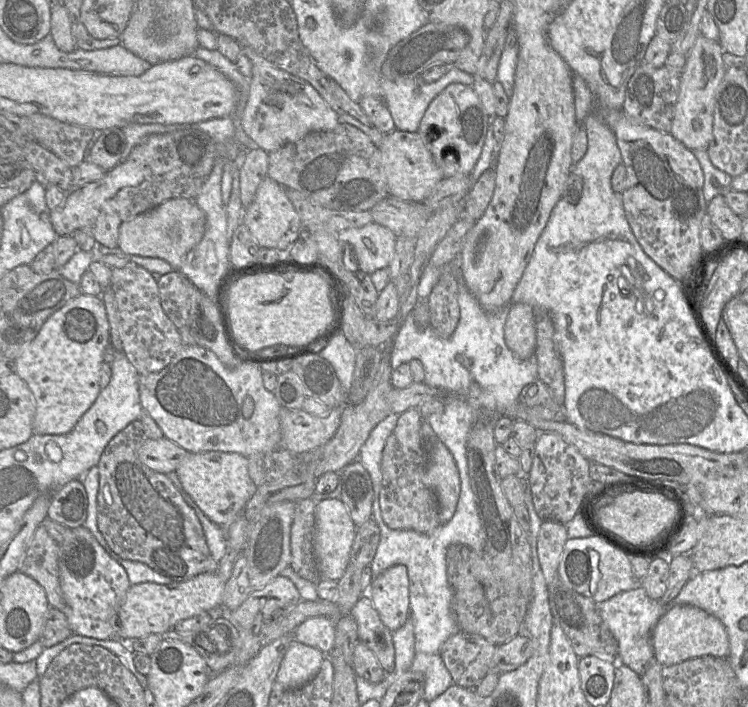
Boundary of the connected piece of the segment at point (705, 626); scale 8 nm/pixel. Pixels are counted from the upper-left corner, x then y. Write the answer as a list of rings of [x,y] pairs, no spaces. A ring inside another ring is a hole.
[[[676,605],[668,610],[654,626],[651,632],[651,644],[654,659],[662,667],[702,656],[728,658],[731,653],[729,638],[722,622],[692,605]]]

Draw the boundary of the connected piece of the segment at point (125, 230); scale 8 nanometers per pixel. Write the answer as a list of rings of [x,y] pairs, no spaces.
[[[169,199],[154,209],[123,222],[119,228],[118,247],[128,255],[161,258],[174,270],[180,270],[187,253],[203,238],[205,225],[205,214],[194,200]]]

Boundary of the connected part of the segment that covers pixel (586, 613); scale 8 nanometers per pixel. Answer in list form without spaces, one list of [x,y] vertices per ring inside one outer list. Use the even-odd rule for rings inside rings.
[[[559,577],[548,585],[548,594],[553,623],[562,628],[579,659],[596,656],[618,663],[618,642],[603,621],[597,603],[565,586]]]

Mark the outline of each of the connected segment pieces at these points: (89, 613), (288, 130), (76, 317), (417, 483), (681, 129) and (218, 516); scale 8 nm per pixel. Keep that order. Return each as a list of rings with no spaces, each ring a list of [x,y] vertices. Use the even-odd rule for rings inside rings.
[[[84,526],[73,528],[71,542],[60,546],[59,578],[65,601],[63,612],[68,619],[73,634],[99,640],[121,641],[119,637],[118,611],[131,584],[125,569],[108,555],[91,532]]]
[[[241,47],[251,61],[252,76],[249,97],[239,112],[239,120],[257,147],[270,153],[308,133],[333,130],[340,123],[338,114],[307,81],[278,68],[252,48]]]
[[[81,293],[48,318],[35,339],[15,359],[15,373],[27,384],[35,399],[36,410],[32,423],[34,434],[63,435],[73,430],[101,391],[103,354],[108,345],[111,345],[110,325],[101,296]]]
[[[418,408],[409,409],[399,415],[382,452],[379,505],[381,517],[389,528],[428,534],[441,523],[436,495],[422,481],[428,463],[428,451],[422,435],[423,423],[424,419]]]
[[[700,34],[686,55],[686,63],[680,74],[680,89],[670,134],[689,150],[706,150],[713,138],[716,93],[726,72],[723,52],[718,41],[707,39]]]
[[[188,452],[175,472],[199,509],[223,529],[229,527],[252,497],[256,486],[248,472],[248,458],[236,452]]]

